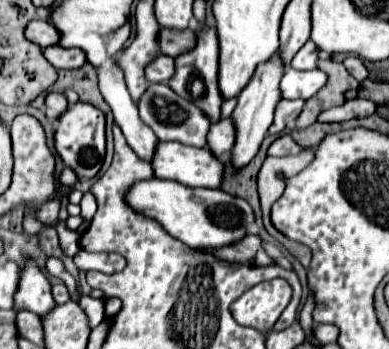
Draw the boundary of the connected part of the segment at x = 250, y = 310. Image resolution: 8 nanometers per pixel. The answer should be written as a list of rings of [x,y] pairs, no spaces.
[[[274,279],[252,287],[238,301],[232,303],[232,315],[240,325],[270,331],[270,325],[290,303],[292,289],[288,281]]]

